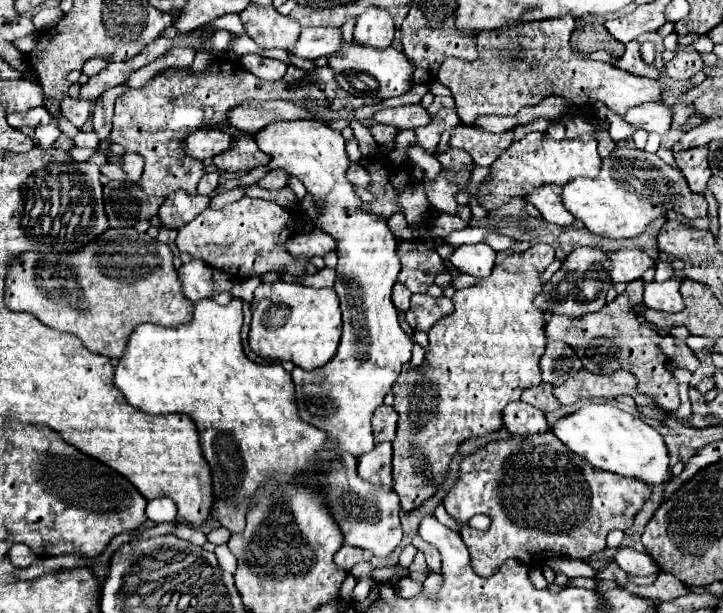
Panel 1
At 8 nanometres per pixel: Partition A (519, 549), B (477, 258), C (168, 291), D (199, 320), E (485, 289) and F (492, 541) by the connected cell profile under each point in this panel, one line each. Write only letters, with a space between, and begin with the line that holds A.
A F
B
C
D
E

